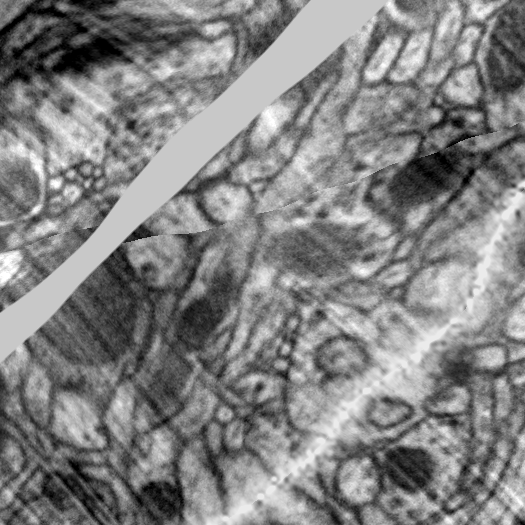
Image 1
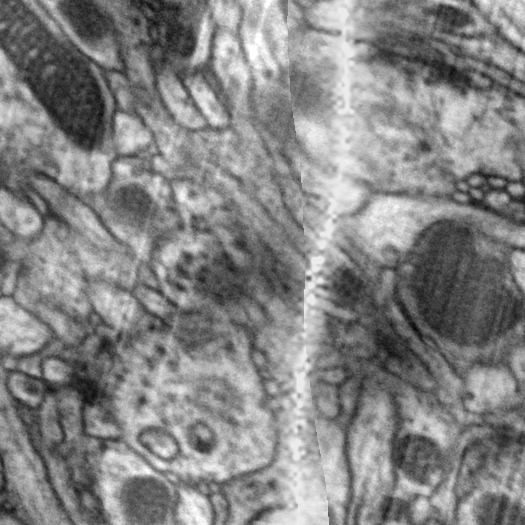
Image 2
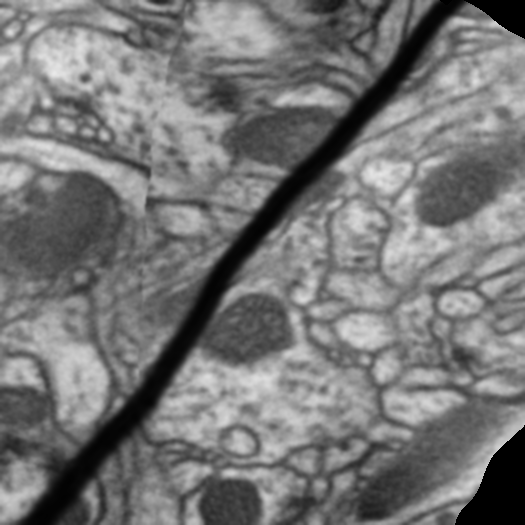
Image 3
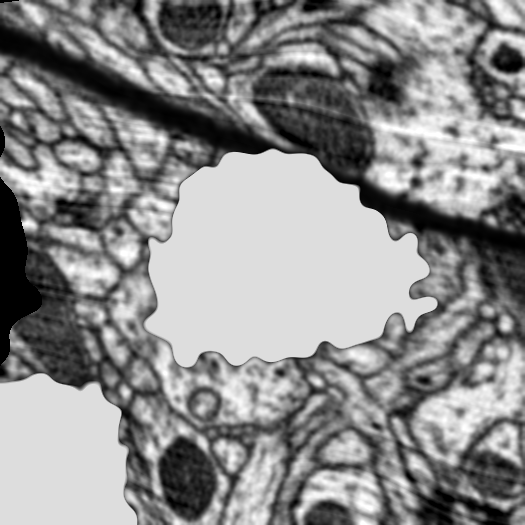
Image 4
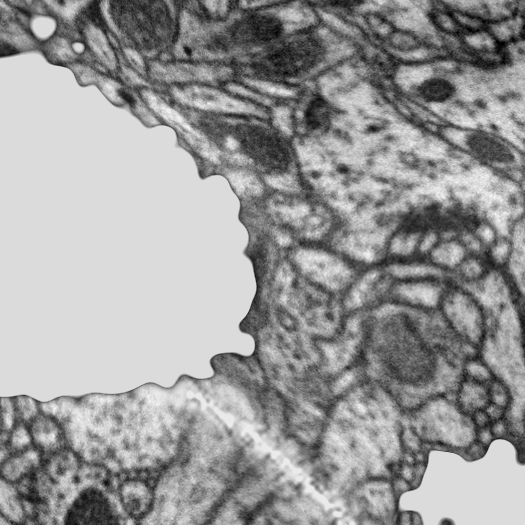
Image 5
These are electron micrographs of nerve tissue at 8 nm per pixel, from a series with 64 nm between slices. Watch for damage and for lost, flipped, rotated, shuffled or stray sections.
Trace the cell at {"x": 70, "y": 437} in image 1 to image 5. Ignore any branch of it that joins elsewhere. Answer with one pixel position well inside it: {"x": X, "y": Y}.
{"x": 439, "y": 421}

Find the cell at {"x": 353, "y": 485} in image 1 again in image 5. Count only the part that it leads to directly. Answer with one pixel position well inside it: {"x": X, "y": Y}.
{"x": 137, "y": 498}

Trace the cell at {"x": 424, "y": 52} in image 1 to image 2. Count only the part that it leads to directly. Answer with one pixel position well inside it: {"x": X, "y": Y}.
{"x": 170, "y": 91}

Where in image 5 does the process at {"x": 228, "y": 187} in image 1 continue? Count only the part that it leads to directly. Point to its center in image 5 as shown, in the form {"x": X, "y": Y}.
{"x": 318, "y": 266}

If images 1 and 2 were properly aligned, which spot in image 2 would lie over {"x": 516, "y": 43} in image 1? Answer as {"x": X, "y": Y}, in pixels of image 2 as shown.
{"x": 73, "y": 93}

